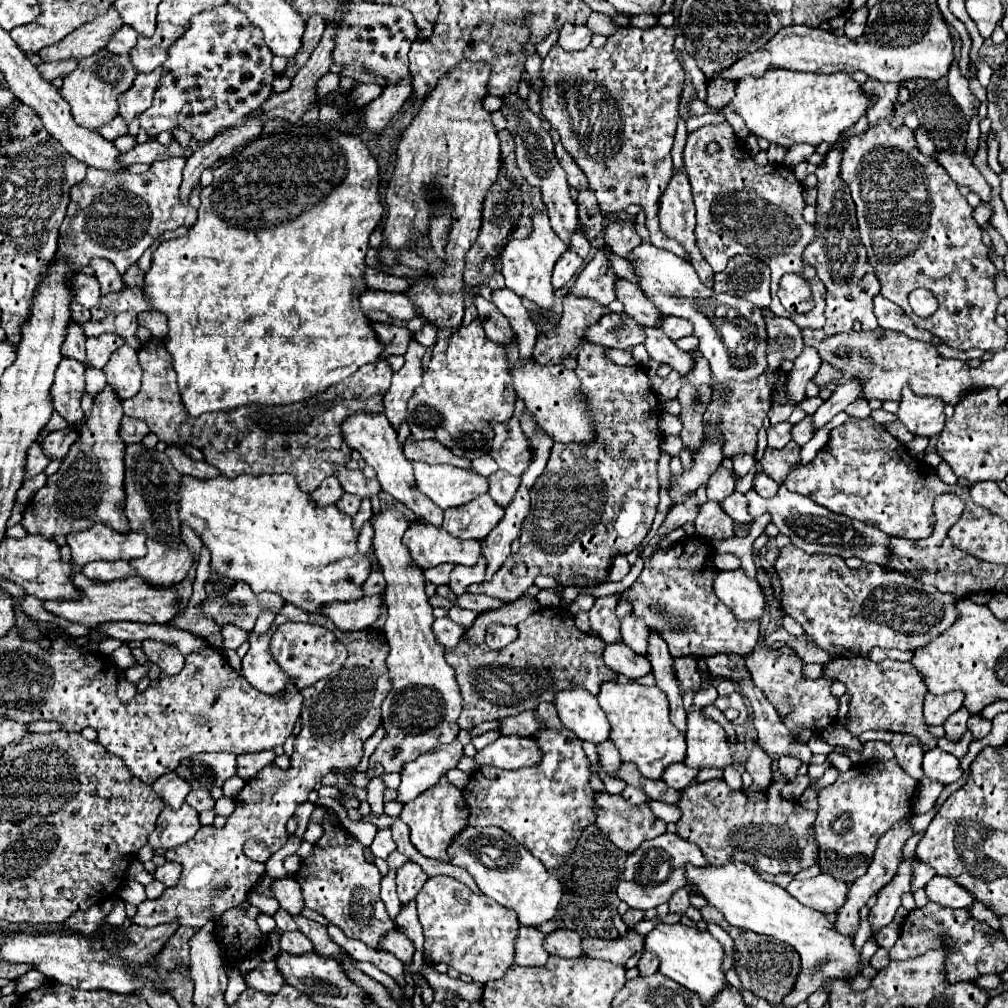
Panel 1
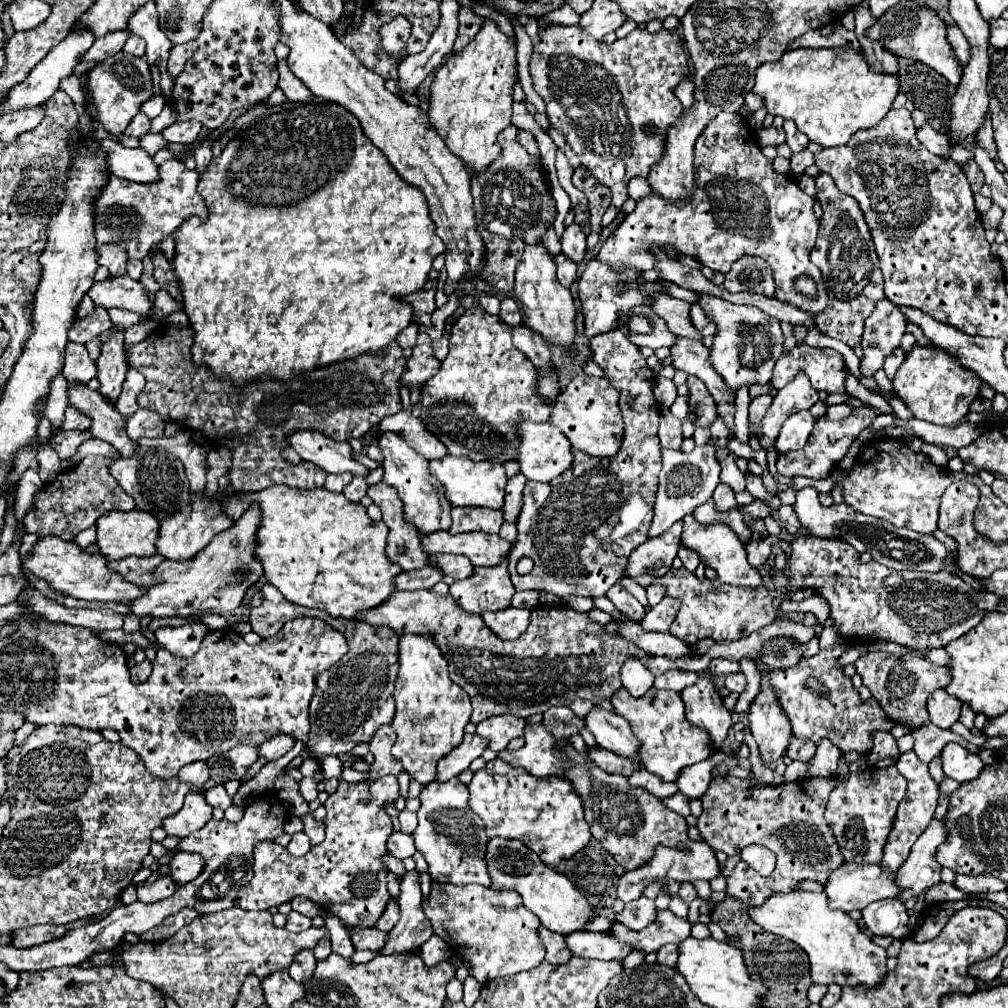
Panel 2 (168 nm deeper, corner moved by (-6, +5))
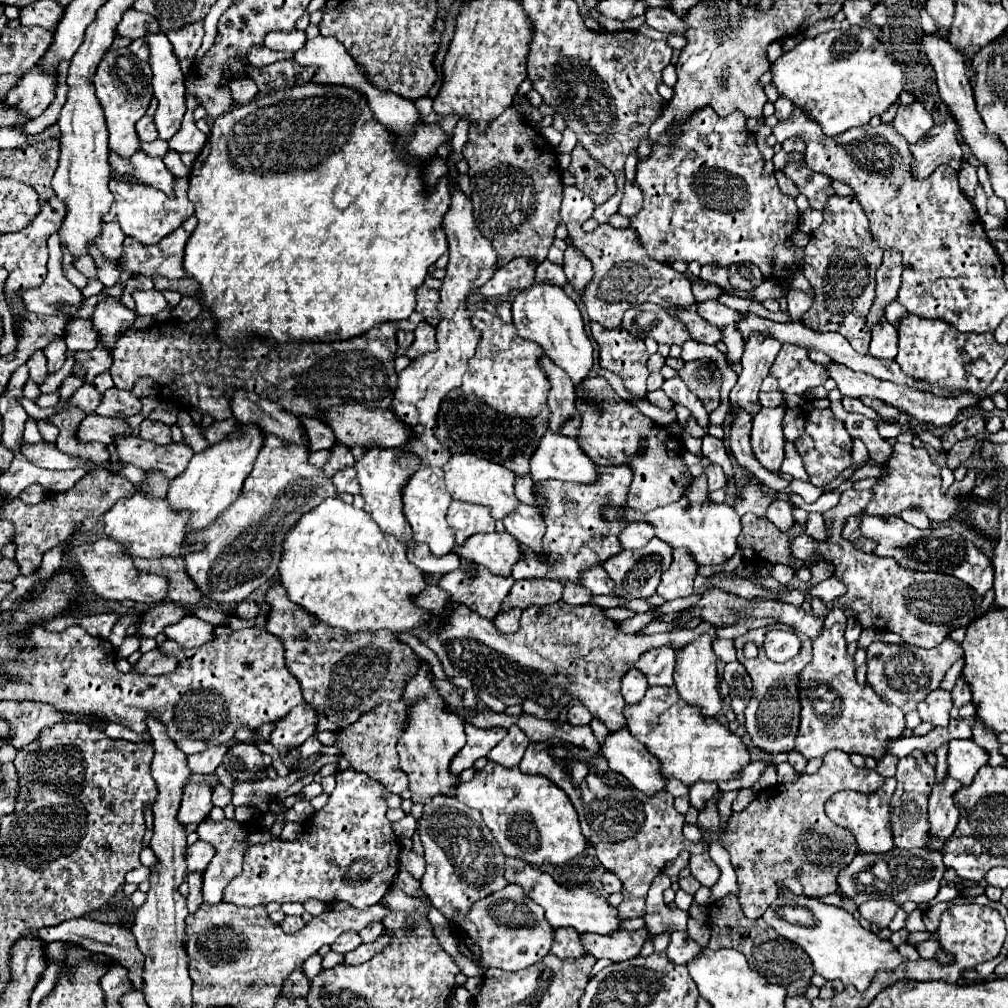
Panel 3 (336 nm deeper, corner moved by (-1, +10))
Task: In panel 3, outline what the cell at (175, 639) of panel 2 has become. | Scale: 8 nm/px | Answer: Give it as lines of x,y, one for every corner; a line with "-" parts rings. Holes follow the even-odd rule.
187,616
177,624
169,624
165,626
163,634
175,642
179,642
179,646
185,648
197,648
203,646
205,642
209,642
213,638
213,624
207,624
203,620
199,620
197,616

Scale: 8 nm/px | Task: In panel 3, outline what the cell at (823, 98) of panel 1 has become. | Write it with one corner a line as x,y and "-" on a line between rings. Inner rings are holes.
851,26
847,32
831,30
815,38
805,38
771,64
771,76
771,84
777,88
779,96
789,98
795,106
805,110
805,114
817,122
827,136
837,136
853,126
867,124
875,114
883,114
893,102
897,102
903,90
901,68
887,56
881,40
871,30
859,26

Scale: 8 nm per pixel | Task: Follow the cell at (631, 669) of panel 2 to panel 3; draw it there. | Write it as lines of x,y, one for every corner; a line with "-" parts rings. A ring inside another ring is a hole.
629,670
625,672
625,676
621,678
621,694
625,698
627,704
635,704
639,702
643,696
645,696
645,690
647,690
647,682
645,682
645,676
641,674
641,670

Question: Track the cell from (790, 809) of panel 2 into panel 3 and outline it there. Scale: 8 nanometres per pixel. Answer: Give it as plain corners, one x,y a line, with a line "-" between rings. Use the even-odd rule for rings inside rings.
831,750
829,754
825,754
823,766
815,772
815,774
801,774
799,780
789,782
789,784
775,784
773,788
767,788
763,792
759,792
755,796
755,800
741,812
733,812
731,818
727,820
727,826
721,828
721,814
717,808
717,800
723,794
721,790
717,790
717,794
711,798
711,802
705,804
705,810
699,810
699,820
697,826
707,830
707,832
715,832
717,840
727,848
727,852
731,854
731,864
737,872
737,884
739,884
739,902
743,908
743,914
747,918
759,918
763,916
763,912
767,910
767,906
777,898
779,888
777,882
783,882
785,878
797,878
803,884
803,892
809,896
827,896
833,894
837,890
837,874
855,858
857,854
857,844
853,840
853,836
843,830
841,826
833,824
825,810
823,804
825,800
829,800
835,792
839,790
859,790
859,792
873,792
883,784
883,778
869,770
869,768
857,768
851,764
849,754
841,752
841,750

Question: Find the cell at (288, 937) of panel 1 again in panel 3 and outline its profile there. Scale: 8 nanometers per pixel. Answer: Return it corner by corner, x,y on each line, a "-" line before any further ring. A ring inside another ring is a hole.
301,968
293,970
293,974
289,974
289,978
285,980
281,992
287,994
287,996
291,996
291,998
307,996
307,992
309,992
309,980
307,980
305,972

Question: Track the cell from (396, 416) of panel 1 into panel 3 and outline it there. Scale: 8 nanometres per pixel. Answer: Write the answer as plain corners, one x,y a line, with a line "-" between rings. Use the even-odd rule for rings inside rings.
421,322
415,328
415,342
407,348
407,358
415,360
423,354
435,352
437,350
437,340
435,340
435,328
429,326
427,322

